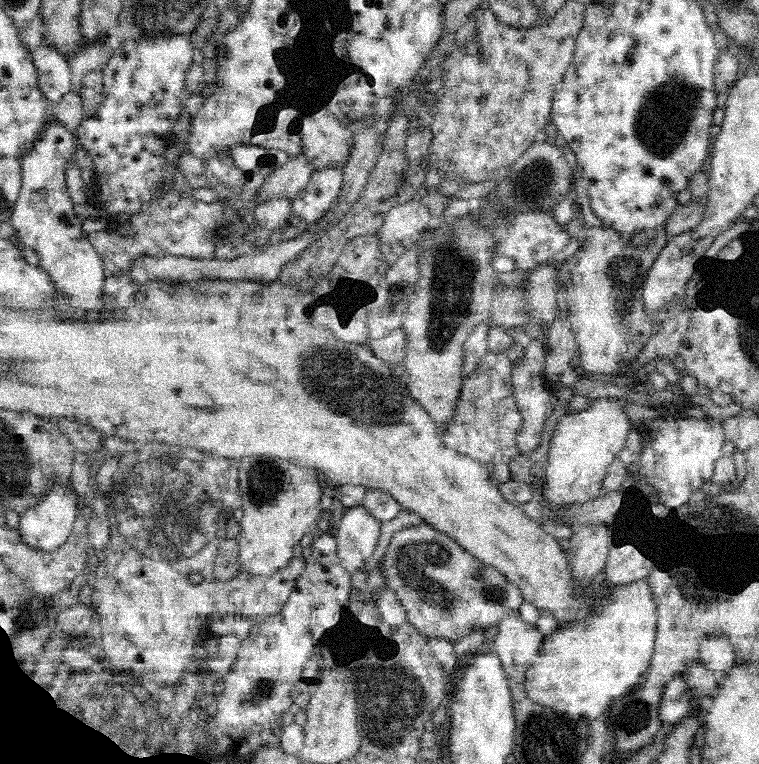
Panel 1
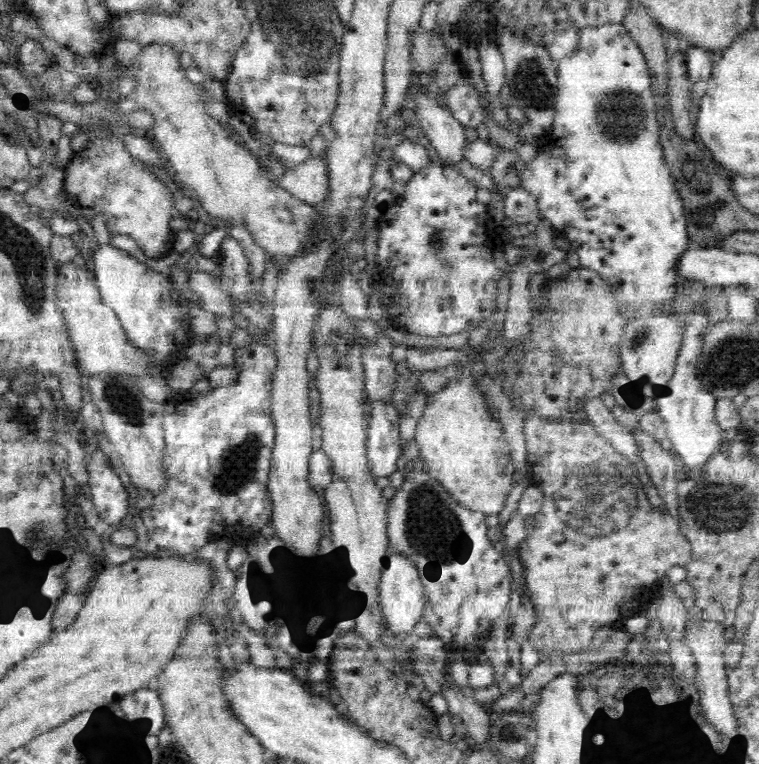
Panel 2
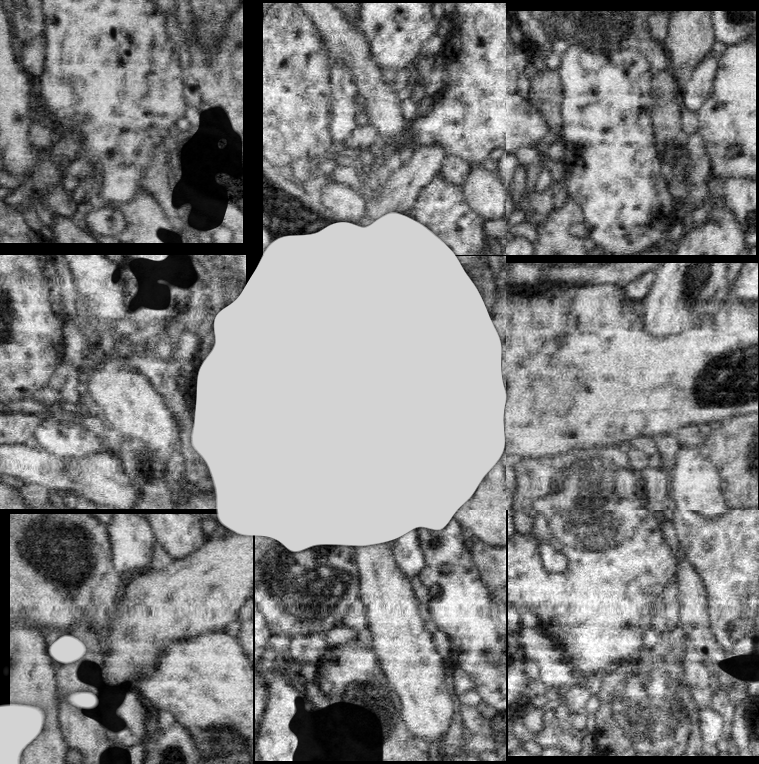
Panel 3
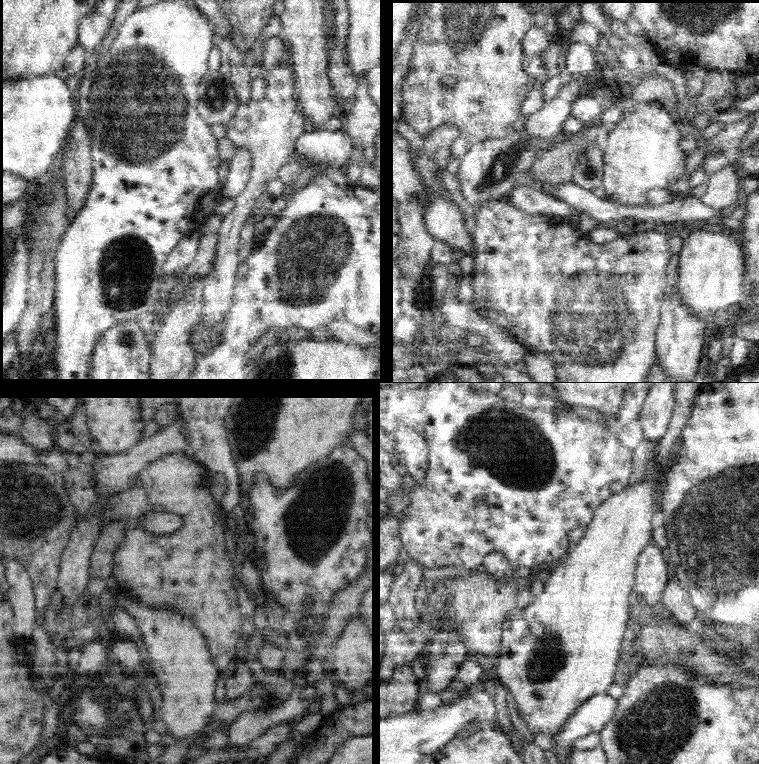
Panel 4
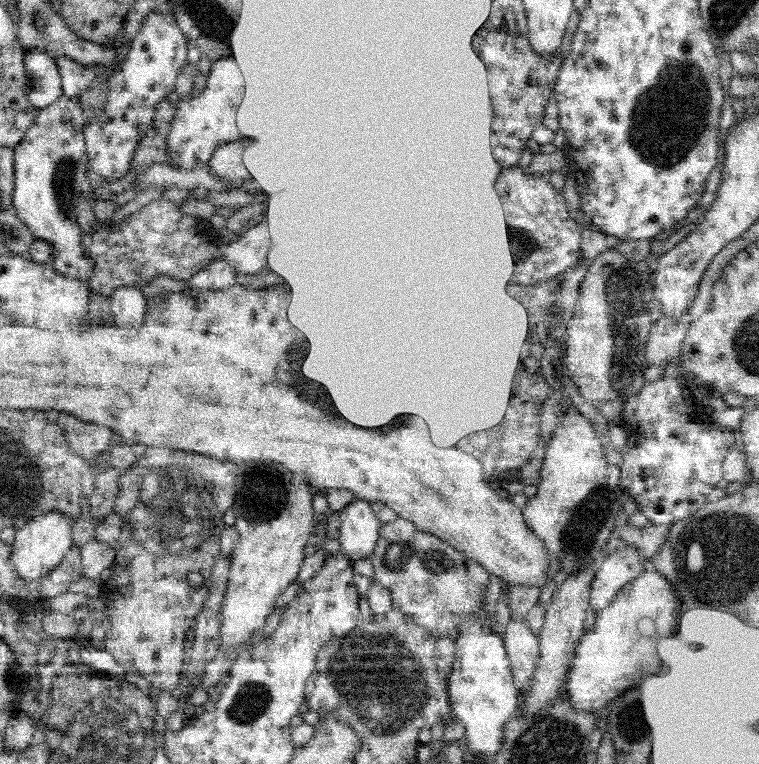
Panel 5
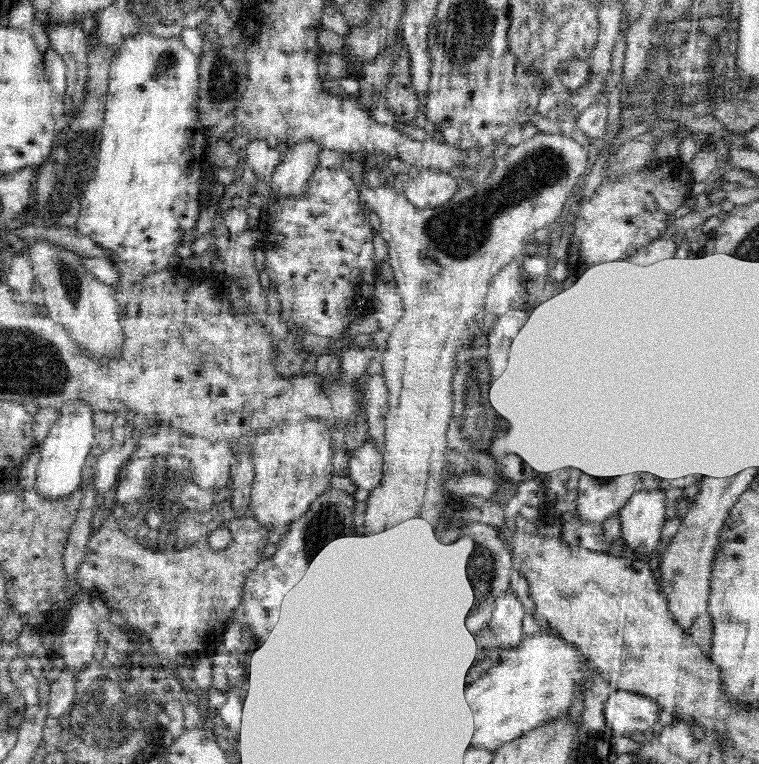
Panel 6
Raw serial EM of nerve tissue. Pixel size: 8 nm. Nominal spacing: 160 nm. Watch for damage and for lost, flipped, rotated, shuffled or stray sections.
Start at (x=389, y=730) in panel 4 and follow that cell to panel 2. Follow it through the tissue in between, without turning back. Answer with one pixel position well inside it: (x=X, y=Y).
(x=287, y=720)

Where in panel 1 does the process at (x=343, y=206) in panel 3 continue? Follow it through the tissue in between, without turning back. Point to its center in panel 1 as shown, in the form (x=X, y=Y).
(x=402, y=223)

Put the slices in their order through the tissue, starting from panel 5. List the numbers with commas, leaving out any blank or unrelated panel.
5, 1, 3, 6, 2, 4

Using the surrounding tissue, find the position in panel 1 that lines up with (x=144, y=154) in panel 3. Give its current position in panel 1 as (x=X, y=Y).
(x=603, y=166)

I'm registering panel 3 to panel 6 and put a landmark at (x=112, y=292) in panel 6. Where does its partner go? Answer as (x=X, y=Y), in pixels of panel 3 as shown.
(x=644, y=300)

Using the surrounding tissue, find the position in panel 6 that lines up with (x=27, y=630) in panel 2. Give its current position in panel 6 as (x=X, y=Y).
(x=731, y=630)

